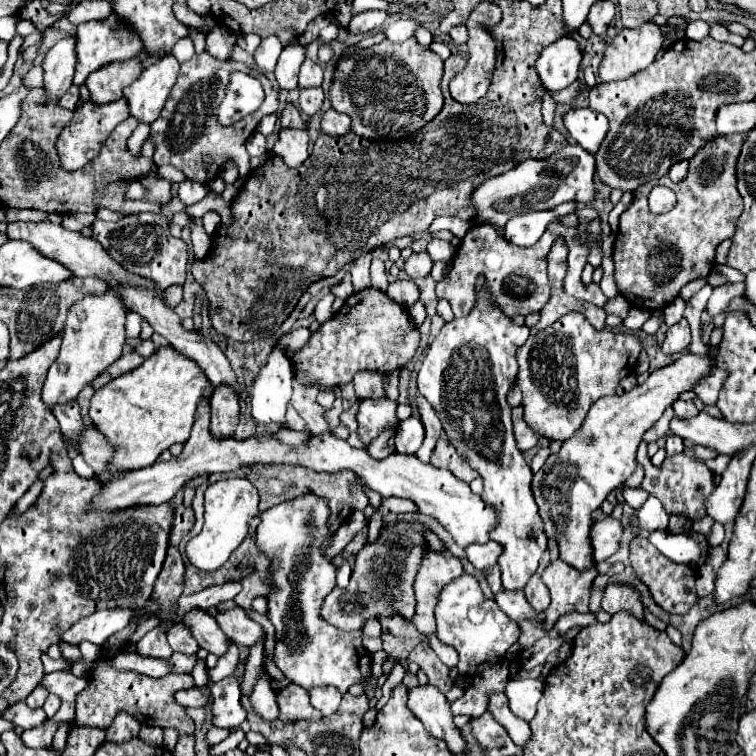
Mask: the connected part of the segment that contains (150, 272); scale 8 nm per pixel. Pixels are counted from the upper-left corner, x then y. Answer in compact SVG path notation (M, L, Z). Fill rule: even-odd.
M135 213L127 215L117 223L105 223L97 219L93 225L93 239L97 239L109 257L123 265L125 271L145 277L157 285L157 289L167 289L169 285L183 285L187 273L187 247L181 239L171 239L169 223L163 213Z

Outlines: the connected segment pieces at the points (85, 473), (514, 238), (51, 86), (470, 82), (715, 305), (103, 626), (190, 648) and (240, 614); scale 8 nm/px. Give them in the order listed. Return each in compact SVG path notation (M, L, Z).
M77 455L77 457L73 459L73 471L75 471L79 477L85 477L85 479L93 477L93 469L81 459L81 455Z
M569 201L558 205L553 211L529 211L513 215L505 225L505 239L515 245L529 247L539 241L551 219L564 216L561 213L575 212L576 208L577 202Z
M75 37L61 39L43 59L43 89L47 101L57 101L73 81L75 73Z
M485 1L481 5L477 5L473 9L473 13L469 15L467 19L467 33L469 33L469 39L467 39L467 47L469 47L469 61L465 65L465 69L461 73L457 73L451 83L449 83L449 93L451 97L457 101L457 103L463 103L463 105L471 105L475 103L477 99L481 99L487 89L489 89L489 83L491 83L491 73L493 73L493 67L495 67L495 41L491 37L491 29L493 25L497 25L501 21L501 9L491 3L491 1Z
M725 283L721 287L715 287L713 293L711 293L711 297L709 297L709 301L707 301L707 313L711 317L719 315L721 311L727 309L729 301L733 297L741 297L743 291L745 291L745 285L743 283Z
M131 609L97 611L89 617L83 617L73 627L69 627L61 635L61 641L71 643L71 645L79 645L83 641L103 645L111 635L125 629L129 625L129 619L131 619Z
M185 623L173 625L167 633L167 639L169 639L169 645L173 651L185 653L185 655L197 655L197 651L199 651L195 637L191 637L189 625L185 625Z
M239 607L219 611L215 615L215 621L233 643L241 643L245 647L251 647L263 637L263 627L259 623L251 621L247 617L247 613Z

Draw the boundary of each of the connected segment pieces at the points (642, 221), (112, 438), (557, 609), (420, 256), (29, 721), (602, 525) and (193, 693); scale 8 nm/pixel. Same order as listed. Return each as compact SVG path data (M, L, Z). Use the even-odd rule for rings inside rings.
M729 135L707 143L689 161L689 173L681 183L673 183L665 175L659 181L647 181L635 189L633 203L621 213L613 249L615 283L631 305L647 311L663 309L677 297L681 287L711 273L715 247L733 237L741 213L735 163L743 139L745 135ZM655 185L665 185L677 195L677 205L663 215L655 215L647 209L647 197Z
M171 347L159 349L149 359L145 359L141 367L109 381L105 387L95 391L93 397L91 397L89 417L91 417L93 425L103 433L107 443L115 449L115 455L109 461L109 473L135 471L135 469L149 467L171 445L185 443L189 439L189 431L191 431L193 421L195 421L197 403L203 397L211 397L211 393L213 393L213 385L207 379L205 371L195 361L183 357L181 353L177 353Z
M561 559L551 561L541 575L551 593L551 605L545 611L543 627L551 629L553 623L569 611L587 613L591 585L595 577L597 569L585 569L585 573L581 573L571 565L565 565Z
M421 251L421 253L413 253L413 255L405 261L403 271L405 271L411 279L417 279L417 277L429 275L429 273L431 273L431 267L433 267L431 257L429 257L425 251Z
M15 703L3 713L3 719L13 721L21 729L33 729L33 727L45 723L47 715L43 713L43 709L31 709L25 703Z
M605 517L603 521L595 521L591 529L591 541L593 541L593 561L603 561L609 555L613 555L619 547L619 539L623 535L623 527L617 519Z
M191 687L191 689L183 689L175 695L175 701L181 705L181 707L205 707L209 703L209 697L203 695L197 687Z

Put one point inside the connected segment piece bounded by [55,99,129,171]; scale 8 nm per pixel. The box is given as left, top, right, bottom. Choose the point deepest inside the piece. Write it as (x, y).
(81, 140)

